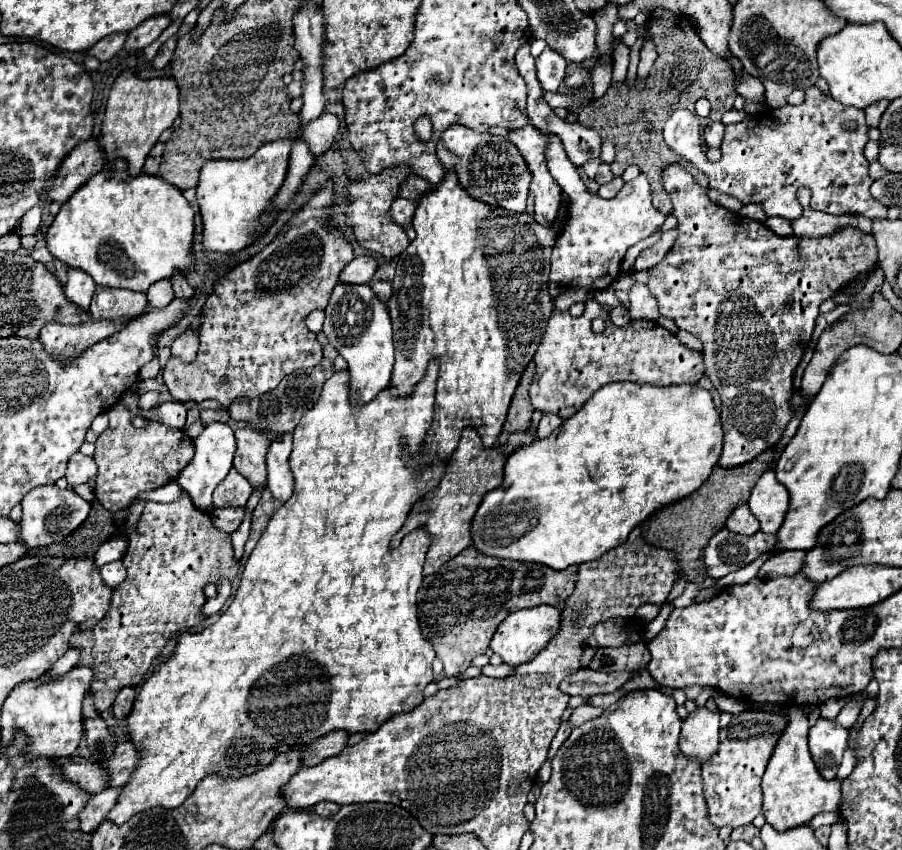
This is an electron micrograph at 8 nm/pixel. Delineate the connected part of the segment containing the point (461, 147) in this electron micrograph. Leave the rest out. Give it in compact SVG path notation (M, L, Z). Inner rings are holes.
M451 125L443 131L441 141L437 143L437 157L445 169L455 169L461 185L479 201L485 201L495 207L509 211L525 211L527 193L529 193L529 171L525 171L525 161L513 149L505 137L493 137L487 133L477 133L463 125ZM507 193L513 193L513 199L505 199Z

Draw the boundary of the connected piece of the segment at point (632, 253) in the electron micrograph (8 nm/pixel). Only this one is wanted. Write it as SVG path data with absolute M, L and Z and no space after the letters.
M653 233L651 237L647 237L647 239L639 241L637 245L633 245L631 249L628 249L621 265L621 273L626 273L633 267L637 258L637 253L641 253L641 251L643 251L643 247L651 247L651 243L659 241L661 237L663 237L663 233Z

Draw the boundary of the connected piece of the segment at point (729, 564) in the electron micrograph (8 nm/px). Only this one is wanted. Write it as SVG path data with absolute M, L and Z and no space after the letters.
M729 529L717 531L709 545L705 547L705 567L707 575L713 579L725 577L731 571L737 571L763 553L775 553L777 551L777 537L765 535L763 531L757 531L751 537L731 533Z

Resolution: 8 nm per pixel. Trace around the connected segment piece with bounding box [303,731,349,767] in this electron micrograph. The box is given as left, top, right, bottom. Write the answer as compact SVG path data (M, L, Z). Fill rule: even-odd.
M331 731L327 735L323 735L321 739L317 739L313 745L307 747L305 753L305 767L313 767L333 755L339 755L349 741L349 733L347 731Z

